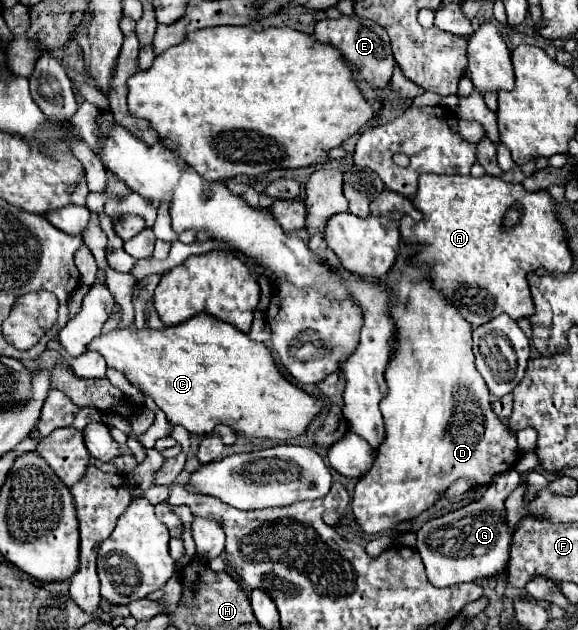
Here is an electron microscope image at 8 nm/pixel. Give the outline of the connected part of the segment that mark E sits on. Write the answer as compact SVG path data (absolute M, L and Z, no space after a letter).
M340 16L338 20L320 20L314 28L314 36L318 42L334 46L344 60L360 72L360 76L372 88L386 88L394 70L394 56L390 48L390 40L386 30L370 20L362 20L358 16Z

